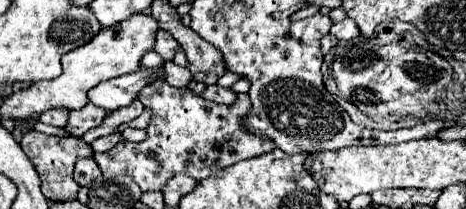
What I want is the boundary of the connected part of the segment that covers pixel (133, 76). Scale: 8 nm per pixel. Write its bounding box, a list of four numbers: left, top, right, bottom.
[88,67,164,113]

